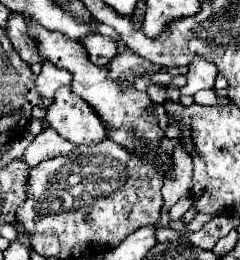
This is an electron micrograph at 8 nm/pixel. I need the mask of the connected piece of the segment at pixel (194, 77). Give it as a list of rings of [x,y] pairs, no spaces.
[[[195,55],[189,63],[187,85],[181,89],[181,95],[195,95],[199,89],[213,89],[217,77],[217,65],[201,55]]]

